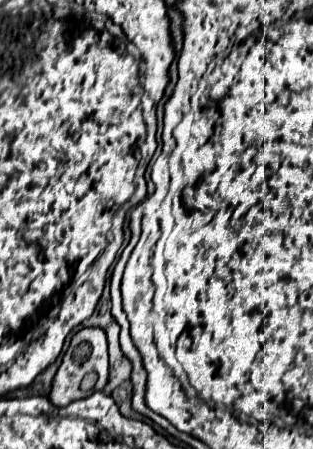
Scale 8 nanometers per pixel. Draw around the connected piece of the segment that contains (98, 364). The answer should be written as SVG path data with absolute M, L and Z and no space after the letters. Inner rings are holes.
M86 327L82 331L78 331L72 341L70 347L62 359L62 365L54 377L52 383L52 391L50 391L50 401L56 407L66 407L68 403L76 401L76 399L84 399L88 395L92 395L94 391L102 391L108 383L108 345L106 345L106 333L98 327ZM86 371L94 371L98 375L98 381L94 385L92 391L80 391L80 379L86 375Z

